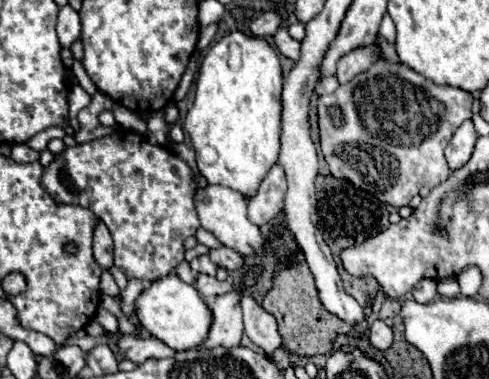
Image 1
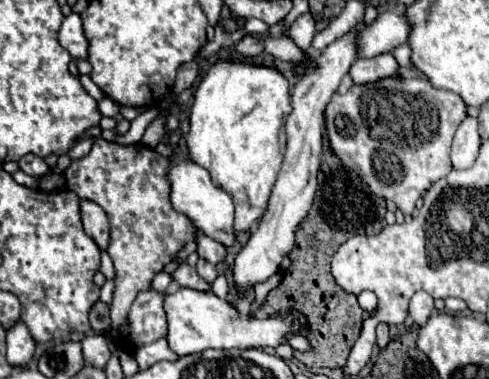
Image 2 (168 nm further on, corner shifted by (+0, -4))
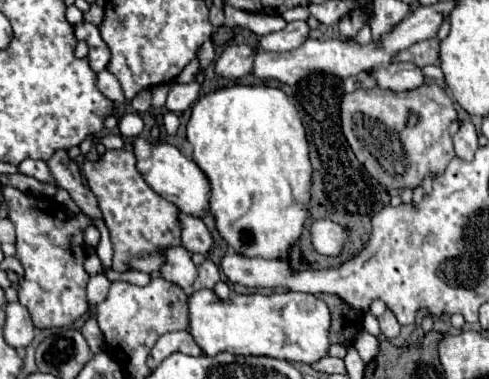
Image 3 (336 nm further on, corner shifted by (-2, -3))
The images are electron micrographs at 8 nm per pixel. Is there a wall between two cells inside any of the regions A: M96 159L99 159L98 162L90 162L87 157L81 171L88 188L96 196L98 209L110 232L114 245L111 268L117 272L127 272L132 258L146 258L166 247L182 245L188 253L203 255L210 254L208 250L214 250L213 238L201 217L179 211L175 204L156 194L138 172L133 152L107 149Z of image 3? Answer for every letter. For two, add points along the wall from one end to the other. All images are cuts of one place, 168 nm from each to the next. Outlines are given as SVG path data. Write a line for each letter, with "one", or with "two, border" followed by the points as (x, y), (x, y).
A: two, border (178, 210), (177, 222), (180, 228), (181, 244)

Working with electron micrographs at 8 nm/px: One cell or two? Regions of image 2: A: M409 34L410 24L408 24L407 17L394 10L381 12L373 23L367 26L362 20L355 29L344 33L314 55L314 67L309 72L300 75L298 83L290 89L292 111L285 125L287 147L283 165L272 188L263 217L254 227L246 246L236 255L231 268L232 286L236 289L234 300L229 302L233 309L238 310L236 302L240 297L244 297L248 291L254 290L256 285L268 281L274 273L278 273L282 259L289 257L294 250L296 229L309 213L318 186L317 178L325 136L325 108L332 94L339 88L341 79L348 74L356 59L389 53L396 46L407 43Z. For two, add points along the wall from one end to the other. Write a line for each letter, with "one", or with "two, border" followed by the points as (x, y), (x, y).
A: two, border (365, 26), (360, 30), (356, 38), (356, 54), (359, 57)

